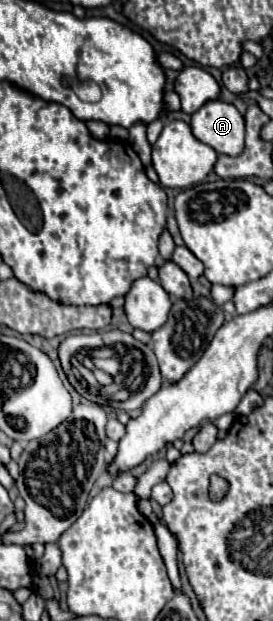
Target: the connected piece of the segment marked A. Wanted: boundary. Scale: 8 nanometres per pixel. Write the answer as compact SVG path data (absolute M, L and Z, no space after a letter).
M207 101L191 115L191 131L219 155L237 157L243 153L245 119L231 103Z

